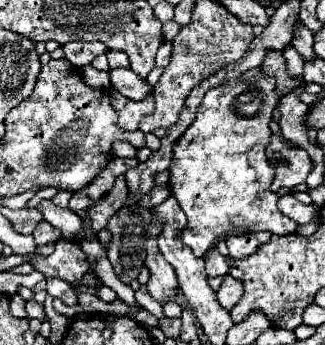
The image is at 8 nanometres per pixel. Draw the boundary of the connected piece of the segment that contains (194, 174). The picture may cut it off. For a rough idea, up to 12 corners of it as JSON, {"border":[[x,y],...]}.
{"border":[[210,89],[168,185],[196,257],[234,229],[288,235],[264,153],[280,97]]}

